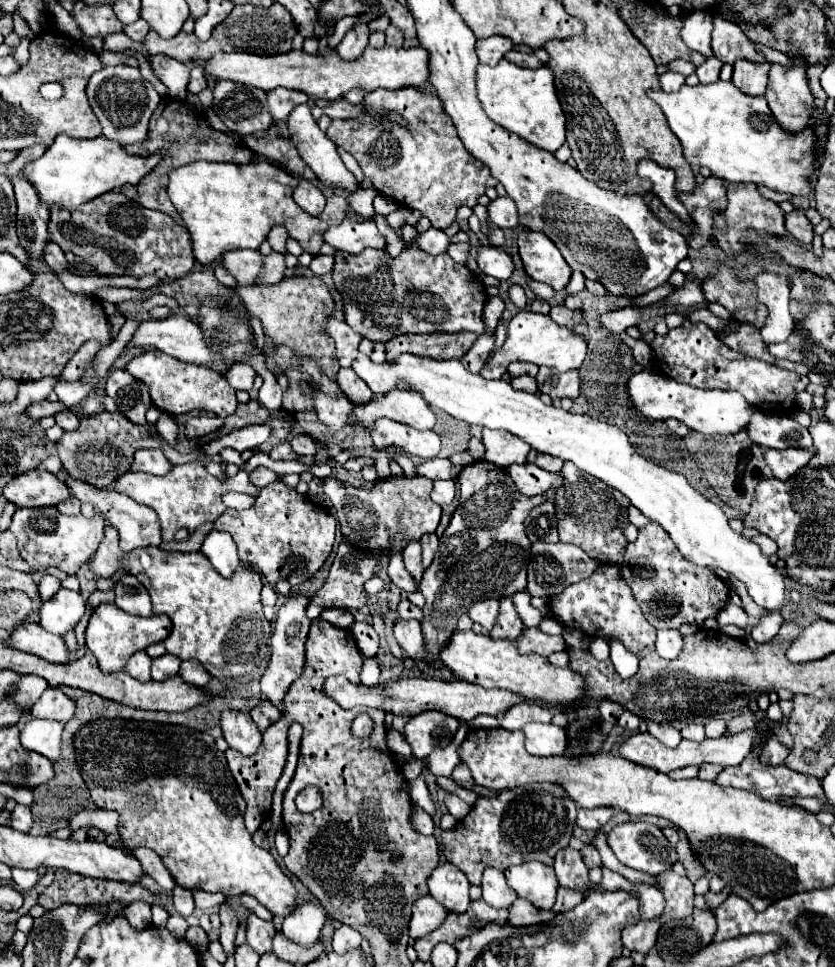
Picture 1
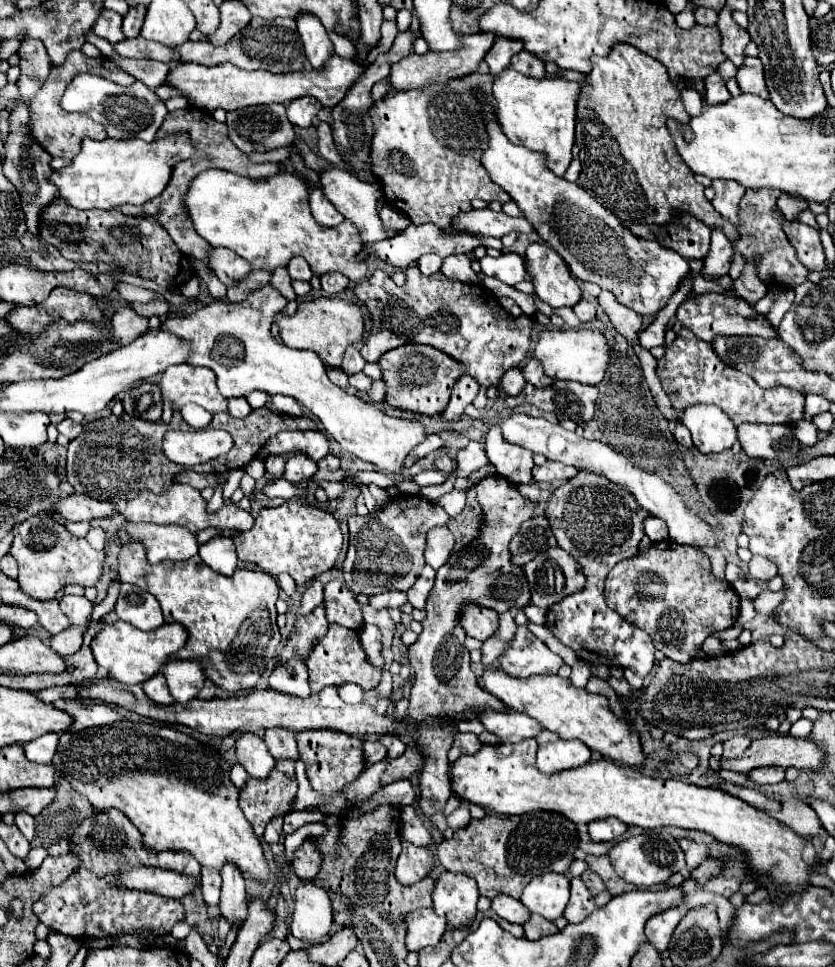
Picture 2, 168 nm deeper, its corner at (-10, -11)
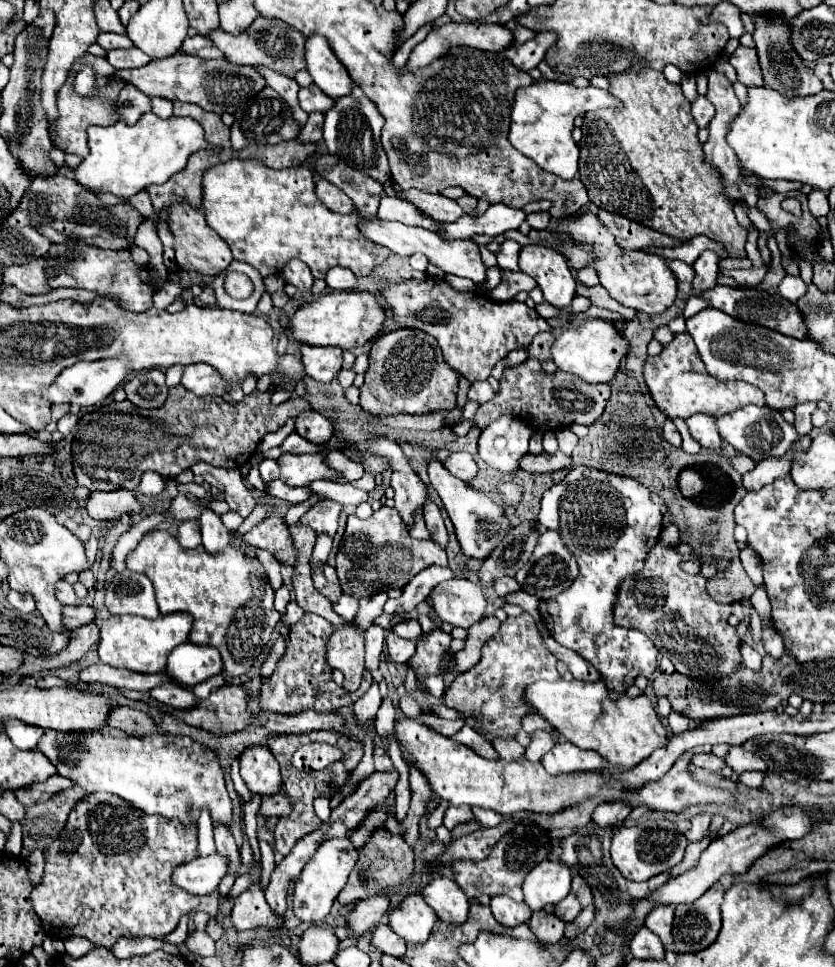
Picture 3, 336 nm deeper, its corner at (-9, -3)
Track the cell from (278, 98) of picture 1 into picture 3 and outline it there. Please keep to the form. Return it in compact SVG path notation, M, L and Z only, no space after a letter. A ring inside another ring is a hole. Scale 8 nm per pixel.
M310 85L310 87L300 89L298 99L300 99L300 107L302 107L306 113L314 113L314 111L326 113L326 111L334 105L334 99L328 97L326 93L322 93L316 85Z

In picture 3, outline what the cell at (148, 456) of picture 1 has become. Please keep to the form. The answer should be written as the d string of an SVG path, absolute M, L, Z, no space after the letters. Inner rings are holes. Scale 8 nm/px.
M196 463L192 467L192 471L194 471L194 475L204 477L208 485L218 487L224 493L224 499L230 505L230 509L238 511L242 517L248 517L252 513L252 509L256 507L252 491L244 485L240 471L220 469L220 467L214 467L208 463Z

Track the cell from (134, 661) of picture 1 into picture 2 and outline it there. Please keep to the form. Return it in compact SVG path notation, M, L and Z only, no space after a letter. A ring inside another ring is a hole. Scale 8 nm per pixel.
M157 673L157 675L151 677L149 681L145 681L145 683L143 683L143 689L145 689L147 697L149 697L151 701L155 701L157 705L173 705L173 703L175 703L173 697L171 697L171 693L169 693L169 689L167 689L167 685L165 685L163 673Z

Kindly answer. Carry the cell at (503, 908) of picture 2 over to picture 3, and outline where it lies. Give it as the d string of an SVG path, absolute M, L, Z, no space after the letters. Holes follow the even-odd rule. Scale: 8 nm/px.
M508 895L492 897L490 907L492 907L496 921L502 923L504 927L516 927L520 923L526 923L528 917L532 915L532 911L528 909L526 903L518 903L518 901L510 899Z

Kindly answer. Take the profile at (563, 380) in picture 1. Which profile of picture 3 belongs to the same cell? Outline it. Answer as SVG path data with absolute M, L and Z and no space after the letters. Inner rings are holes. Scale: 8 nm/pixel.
M528 359L524 365L504 369L498 393L494 395L494 399L480 405L474 425L484 429L502 413L512 413L514 417L520 417L520 419L532 421L532 423L544 423L544 425L552 427L554 431L568 427L570 423L592 425L604 411L608 397L610 397L610 385L604 385L604 383L590 385L590 383L582 381L580 377L576 377L572 373L564 373L564 371L544 373L540 369L538 361Z

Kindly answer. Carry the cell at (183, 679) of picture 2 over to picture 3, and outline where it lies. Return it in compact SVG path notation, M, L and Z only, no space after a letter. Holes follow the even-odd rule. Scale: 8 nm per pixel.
M182 643L170 653L166 673L178 685L184 685L190 689L196 683L222 673L222 659L218 649Z

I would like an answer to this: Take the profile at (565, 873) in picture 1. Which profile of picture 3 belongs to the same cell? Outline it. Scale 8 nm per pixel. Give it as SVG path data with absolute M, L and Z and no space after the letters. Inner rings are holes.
M570 893L570 895L566 895L566 897L556 905L554 915L560 917L562 921L570 923L570 921L574 921L574 919L580 915L580 911L582 911L582 905L580 905L578 897L576 897L574 893Z

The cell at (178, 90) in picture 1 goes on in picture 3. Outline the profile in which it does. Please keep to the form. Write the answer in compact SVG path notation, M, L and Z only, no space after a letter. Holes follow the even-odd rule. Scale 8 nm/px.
M138 47L108 51L106 59L110 61L110 65L114 69L134 69L134 67L142 67L142 65L150 63L150 57L144 51L140 51Z

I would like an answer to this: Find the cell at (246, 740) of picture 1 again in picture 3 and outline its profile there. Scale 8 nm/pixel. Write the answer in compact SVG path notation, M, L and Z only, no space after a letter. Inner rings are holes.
M248 745L240 755L240 775L248 789L256 795L272 795L280 791L280 767L264 745Z

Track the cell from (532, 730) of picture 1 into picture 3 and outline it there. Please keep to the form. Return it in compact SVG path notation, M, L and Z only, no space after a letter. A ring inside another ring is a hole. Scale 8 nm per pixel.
M570 741L556 743L544 757L542 765L550 775L558 773L574 773L574 771L588 771L588 769L604 769L602 757L596 751L580 749Z

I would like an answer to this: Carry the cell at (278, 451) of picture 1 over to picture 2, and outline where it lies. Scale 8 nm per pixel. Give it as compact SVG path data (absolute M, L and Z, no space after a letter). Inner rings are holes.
M297 453L297 455L291 455L291 457L287 459L283 477L285 477L289 483L299 483L299 481L305 481L305 479L311 479L315 473L317 473L315 461L309 461L309 457Z

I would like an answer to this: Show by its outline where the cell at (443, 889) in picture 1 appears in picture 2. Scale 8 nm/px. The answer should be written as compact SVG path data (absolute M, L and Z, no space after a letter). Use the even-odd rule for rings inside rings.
M441 873L439 879L435 881L435 889L433 889L433 909L437 915L447 919L447 925L453 929L463 929L467 925L473 923L475 915L477 915L477 899L479 899L479 891L477 891L477 883L461 873Z

